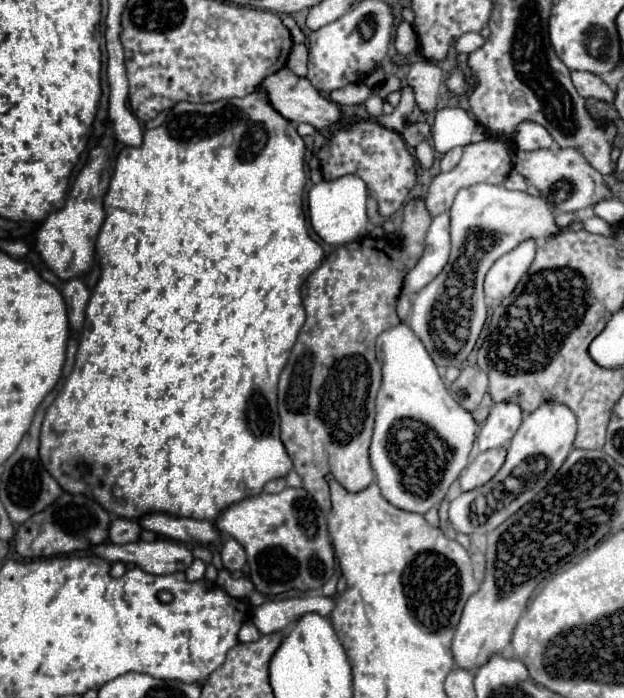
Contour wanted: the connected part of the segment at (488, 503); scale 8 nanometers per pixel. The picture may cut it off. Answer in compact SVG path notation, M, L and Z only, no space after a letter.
M558 402L542 404L534 412L526 414L518 432L514 434L508 456L500 472L480 488L462 492L450 502L450 522L456 532L462 534L488 534L498 528L506 518L520 510L528 500L532 500L558 472L562 462L572 450L576 436L576 418L574 414Z

